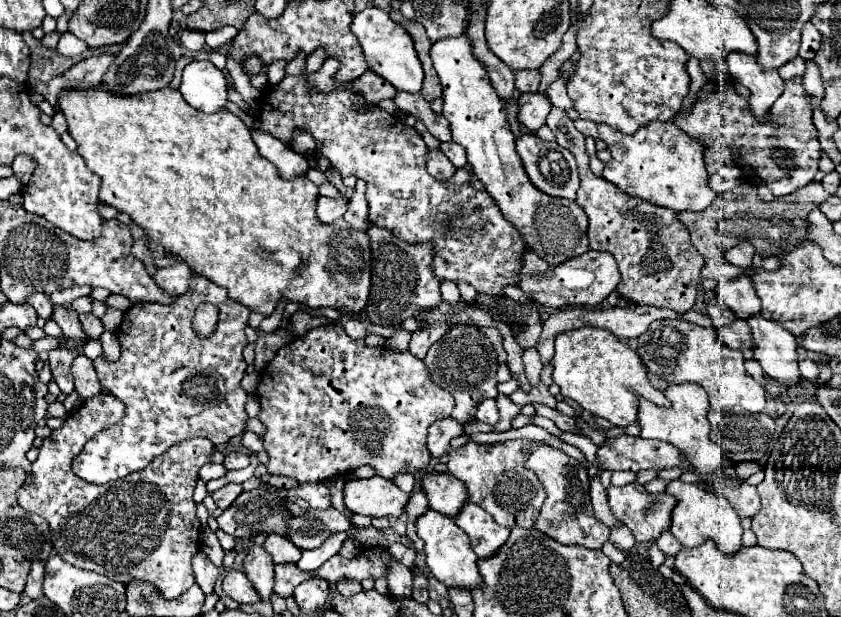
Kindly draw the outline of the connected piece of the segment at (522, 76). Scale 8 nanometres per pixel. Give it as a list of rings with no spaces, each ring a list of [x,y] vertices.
[[[517,70],[515,72],[515,84],[517,84],[517,90],[523,94],[523,92],[537,92],[539,88],[539,80],[537,80],[539,70]]]

